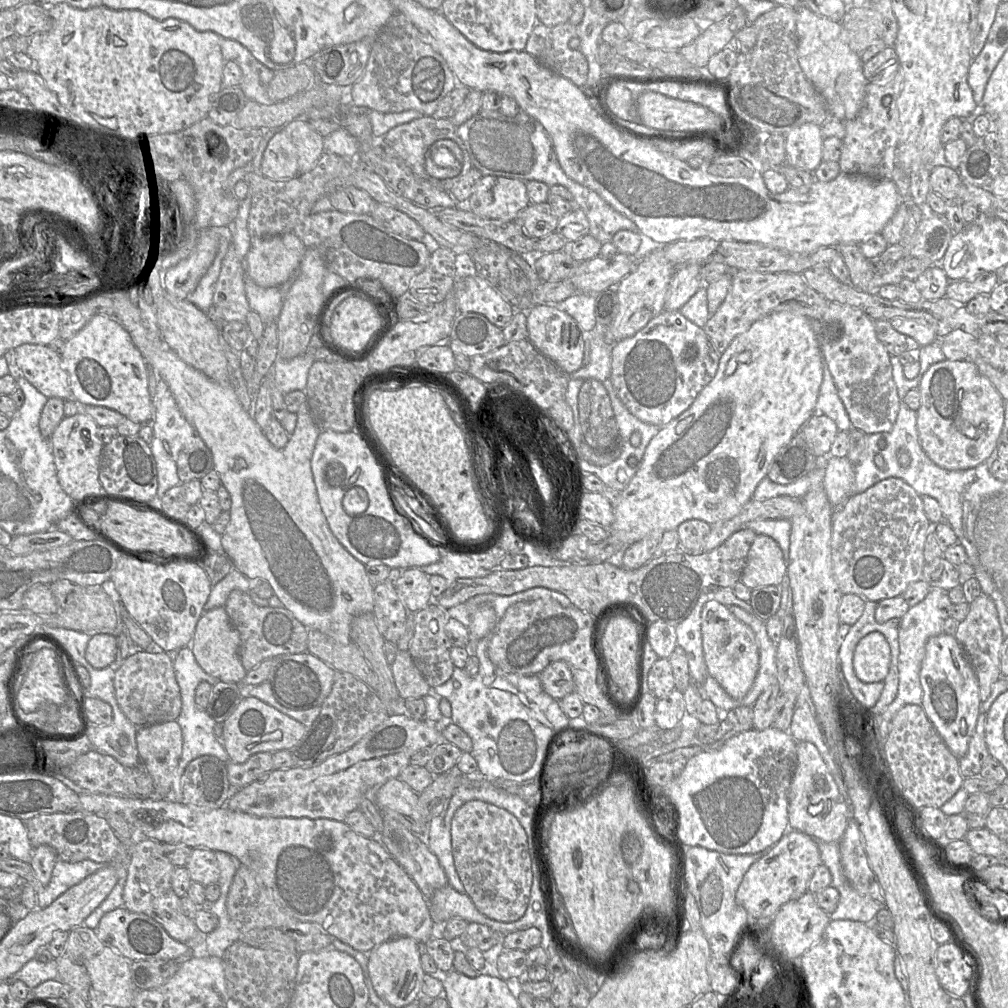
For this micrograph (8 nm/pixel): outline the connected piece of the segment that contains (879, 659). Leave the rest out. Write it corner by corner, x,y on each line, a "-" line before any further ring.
873,631
860,639
853,655
853,670
865,684
883,682
888,674
891,651
885,636

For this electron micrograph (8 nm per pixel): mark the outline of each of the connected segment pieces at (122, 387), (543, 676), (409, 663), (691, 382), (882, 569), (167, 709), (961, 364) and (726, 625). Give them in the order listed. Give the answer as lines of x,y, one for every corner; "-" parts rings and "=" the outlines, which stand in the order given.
94,315
73,337
65,341
61,367
69,376
72,398
84,405
104,406
117,411
135,423
151,423
154,405
149,395
149,366
135,346
128,331
115,317
=
563,661
552,662
538,677
543,690
556,700
561,700
574,691
572,672
=
408,650
397,651
391,670
402,699
423,698
432,691
=
663,310
659,315
650,320
650,322
635,335
618,341
615,344
614,348
612,349
611,356
611,382
622,403
634,416
643,422
663,427
687,410
692,405
700,391
715,377
720,356
721,354
717,352
710,338
707,336
702,327
697,326
695,323
685,318
679,312
679,310
=
897,477
884,479
863,492
853,493
840,508
834,508
831,536
831,557
833,574
842,594
856,594
865,600
880,601
886,598
900,596
909,584
921,580
921,574
925,565
924,544
927,534
932,530
932,524
927,518
924,509
922,496
920,496
908,483
=
139,650
129,655
115,670
114,688
119,707
137,727
175,721
180,714
180,688
167,652
=
945,359
944,361
932,364
924,373
921,382
918,386
920,391
920,407
917,413
917,431
919,443
926,453
926,455
939,467
947,470
963,470
973,468
985,461
992,455
995,448
997,448
997,440
1001,434
1004,423
1004,402
999,392
990,382
990,380
982,375
974,362
971,361
951,361
=
716,600
708,601
701,613
704,660
709,674
733,699
742,699
751,689
759,670
759,648
753,630
737,619
729,608

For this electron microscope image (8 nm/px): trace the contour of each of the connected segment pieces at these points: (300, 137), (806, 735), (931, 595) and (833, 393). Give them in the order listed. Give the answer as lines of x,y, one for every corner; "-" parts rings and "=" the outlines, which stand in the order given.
308,119
292,120
269,141
262,158
261,174
274,181
284,181
311,171
324,153
323,141
324,138
310,125
=
807,685
806,694
804,694
802,698
799,698
796,702
788,732
797,742
808,741
817,747
821,757
828,767
829,772
833,776
838,786
840,794
845,799
848,807
850,807
850,799
847,794
841,774
825,742
819,724
817,723
814,714
814,705
811,699
807,696
=
930,587
925,598
908,609
902,616
899,624
899,656
898,656
898,691
895,699
879,715
874,713
874,729
876,737
882,743
885,742
889,725
894,715
905,705
921,705
922,703
922,687
920,683
920,669
923,658
925,656
925,645
930,637
937,636
943,631
943,622
945,619
941,617
938,608
938,602
944,591
938,587
=
824,358
823,380
816,403
816,412
832,419
836,423
839,431
849,432
852,428
848,413
838,395
836,384

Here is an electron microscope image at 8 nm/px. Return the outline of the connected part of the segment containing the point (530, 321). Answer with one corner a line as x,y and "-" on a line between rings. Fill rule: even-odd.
551,304
534,305
527,311
527,329
528,339
533,346
564,373
571,374
582,367
583,331
568,313

